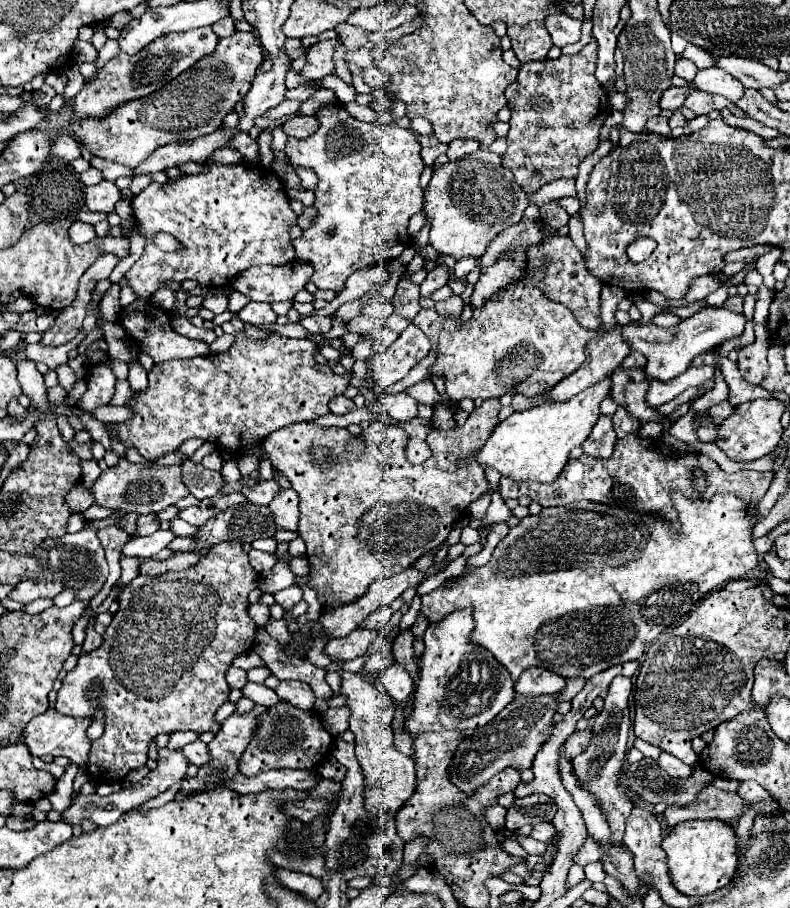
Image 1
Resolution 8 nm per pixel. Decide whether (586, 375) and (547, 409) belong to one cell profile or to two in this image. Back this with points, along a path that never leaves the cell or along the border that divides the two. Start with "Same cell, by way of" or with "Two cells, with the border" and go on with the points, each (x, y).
Two cells, with the border (547, 394), (553, 402), (567, 403), (571, 398), (583, 392), (585, 388), (590, 388), (610, 378)

